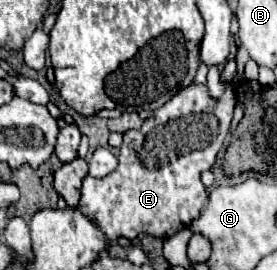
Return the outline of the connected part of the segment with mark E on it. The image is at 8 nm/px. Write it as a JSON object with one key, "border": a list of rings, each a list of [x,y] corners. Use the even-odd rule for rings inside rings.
{"border":[[[191,84],[185,90],[189,92],[175,94],[143,122],[139,128],[143,132],[141,146],[121,146],[115,172],[105,178],[87,176],[83,180],[79,208],[101,228],[107,246],[117,238],[135,238],[141,232],[171,238],[187,228],[207,202],[207,190],[199,174],[215,164],[233,118],[235,93],[229,86],[223,98],[213,102],[207,94],[207,86]]]}

